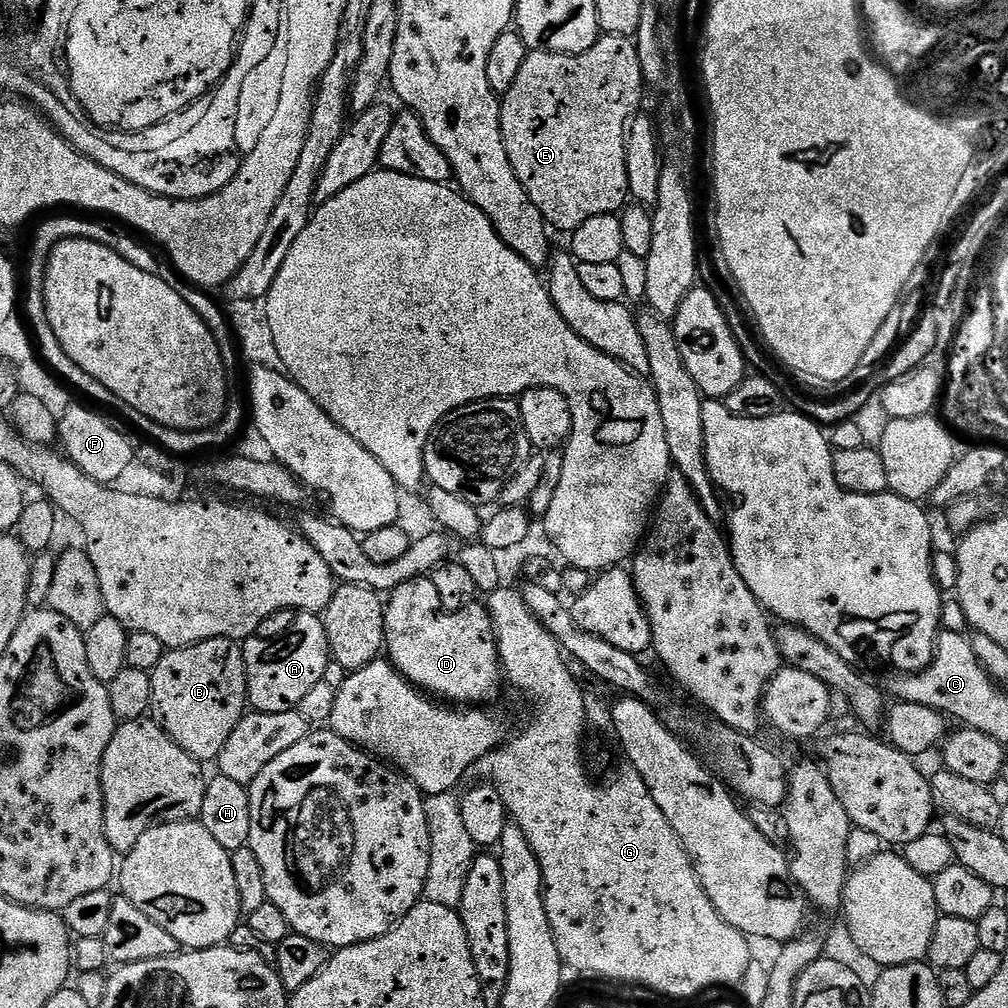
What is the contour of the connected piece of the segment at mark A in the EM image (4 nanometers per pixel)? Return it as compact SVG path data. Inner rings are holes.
M301 611L277 640L249 638L243 641L248 679L248 702L257 712L282 714L299 709L303 696L326 674L330 662L323 619L315 612Z

